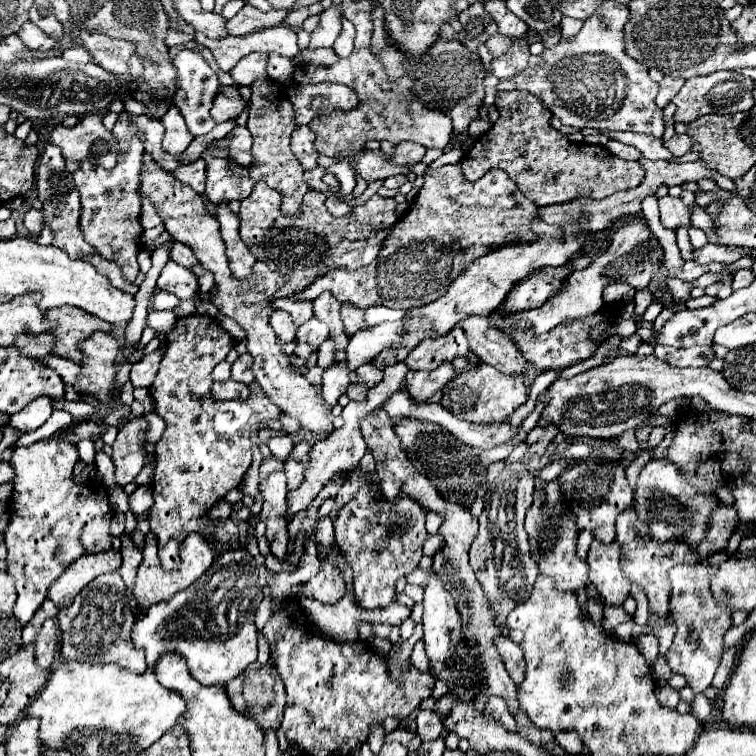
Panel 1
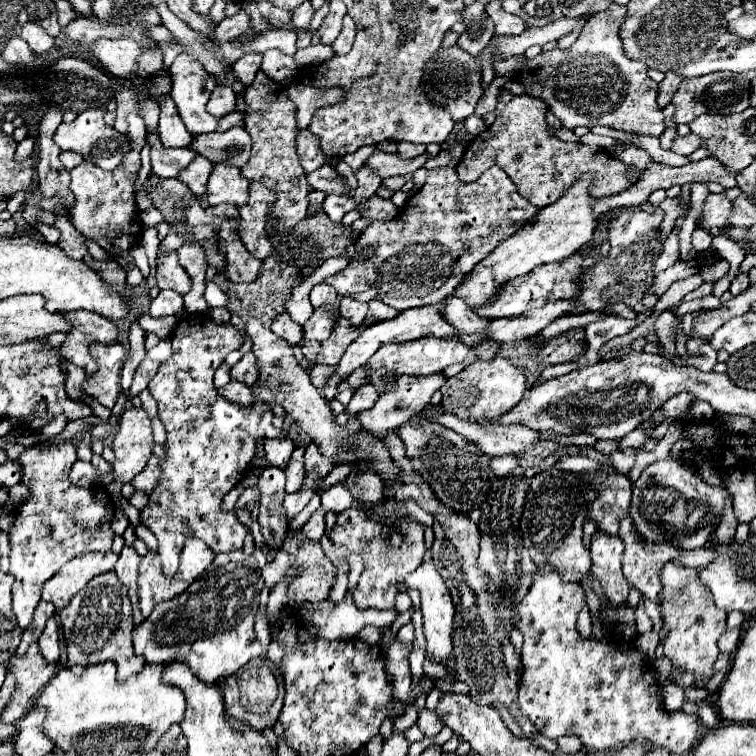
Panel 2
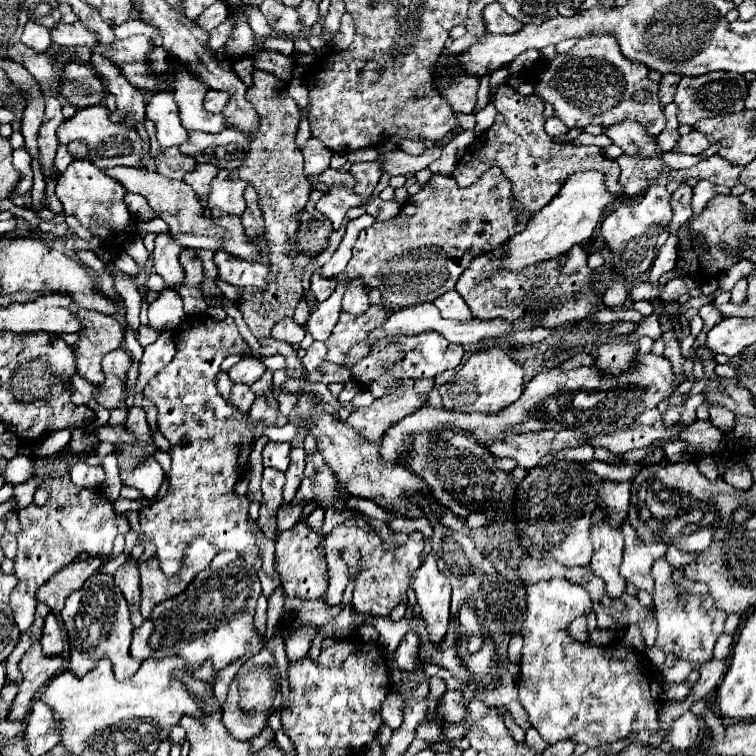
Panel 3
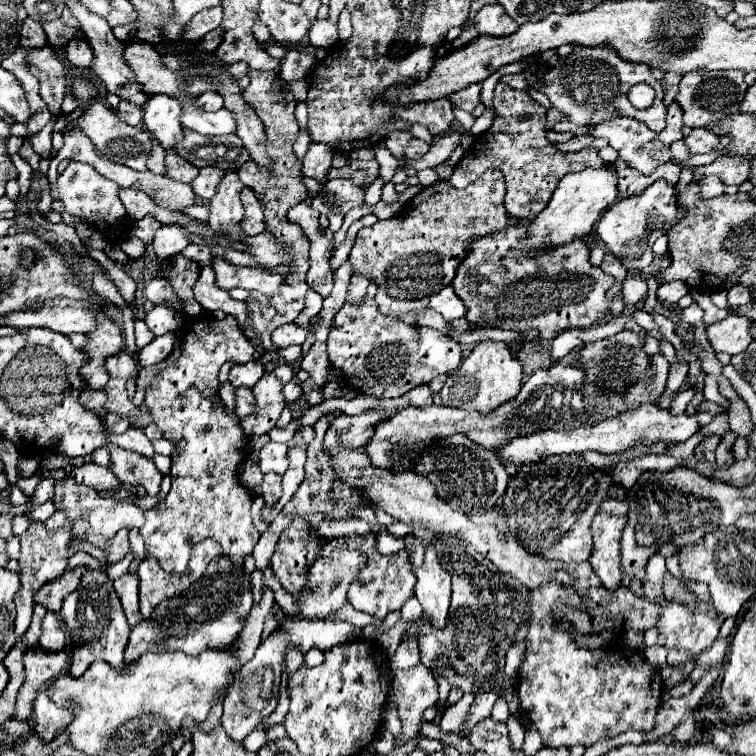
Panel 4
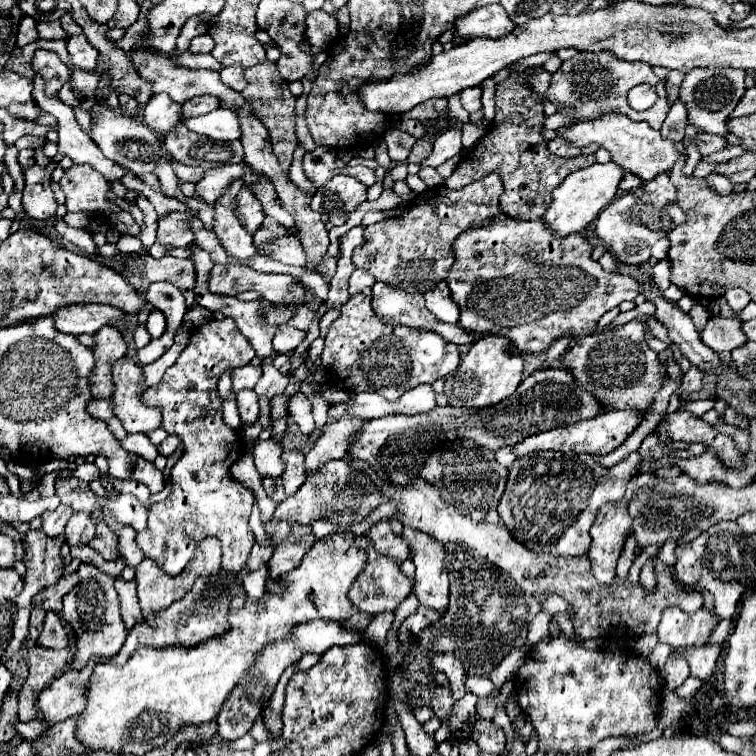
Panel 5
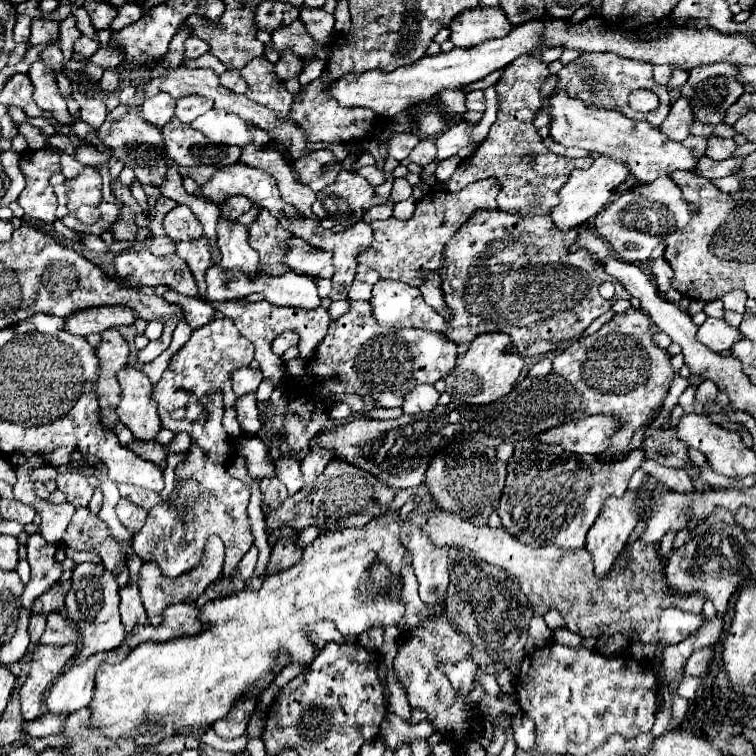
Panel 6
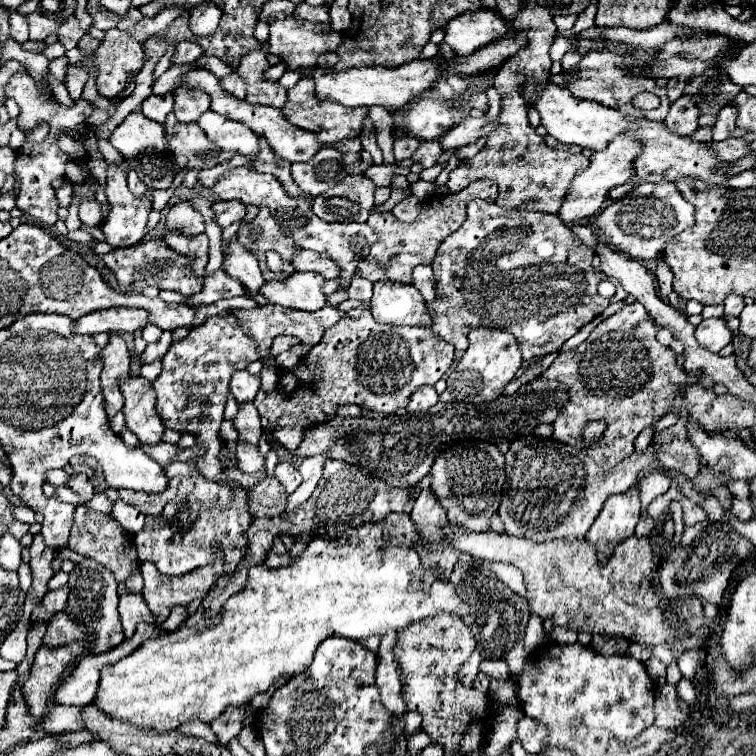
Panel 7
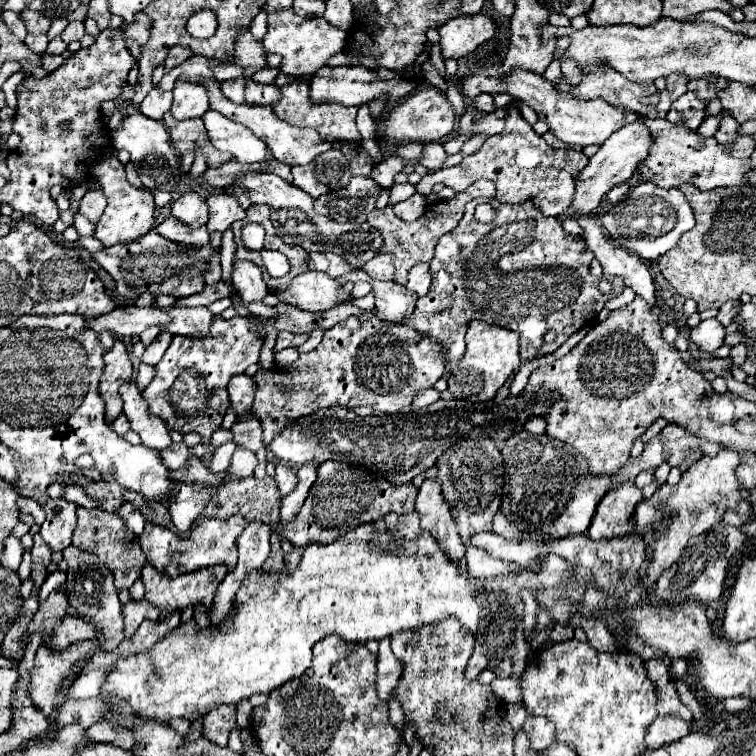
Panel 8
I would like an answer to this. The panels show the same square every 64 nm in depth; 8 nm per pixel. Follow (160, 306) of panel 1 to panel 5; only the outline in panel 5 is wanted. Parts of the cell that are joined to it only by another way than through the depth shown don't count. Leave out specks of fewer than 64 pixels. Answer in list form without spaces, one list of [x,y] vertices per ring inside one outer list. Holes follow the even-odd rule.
[[[152,312],[148,316],[148,322],[146,322],[146,330],[150,332],[152,338],[160,338],[164,334],[164,328],[166,328],[166,318],[162,312]]]

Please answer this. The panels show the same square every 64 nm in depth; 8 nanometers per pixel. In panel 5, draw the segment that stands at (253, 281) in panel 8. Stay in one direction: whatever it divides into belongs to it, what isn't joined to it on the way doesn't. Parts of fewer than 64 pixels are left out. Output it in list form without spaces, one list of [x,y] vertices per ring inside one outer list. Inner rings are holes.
[[[232,184],[232,188],[214,204],[214,232],[228,258],[244,264],[256,256],[256,248],[252,246],[252,234],[246,232],[246,228],[234,216],[234,198],[238,192],[240,184]]]

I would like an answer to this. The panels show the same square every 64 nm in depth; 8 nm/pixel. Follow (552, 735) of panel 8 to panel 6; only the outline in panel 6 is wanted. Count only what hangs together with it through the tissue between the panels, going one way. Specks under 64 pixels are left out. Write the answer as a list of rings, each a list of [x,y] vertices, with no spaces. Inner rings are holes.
[[[518,712],[510,718],[510,724],[512,724],[514,740],[516,740],[518,748],[522,748],[524,752],[536,750],[536,726],[532,724],[532,720],[528,716],[524,716],[522,712]]]

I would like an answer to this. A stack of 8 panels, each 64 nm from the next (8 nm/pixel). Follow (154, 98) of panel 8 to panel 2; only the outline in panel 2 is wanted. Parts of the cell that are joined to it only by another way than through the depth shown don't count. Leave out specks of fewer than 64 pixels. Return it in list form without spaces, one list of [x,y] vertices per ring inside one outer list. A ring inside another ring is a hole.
[[[170,96],[158,100],[160,106],[160,126],[158,138],[166,148],[184,148],[192,142],[192,134],[184,128],[184,122],[178,116],[176,104]]]

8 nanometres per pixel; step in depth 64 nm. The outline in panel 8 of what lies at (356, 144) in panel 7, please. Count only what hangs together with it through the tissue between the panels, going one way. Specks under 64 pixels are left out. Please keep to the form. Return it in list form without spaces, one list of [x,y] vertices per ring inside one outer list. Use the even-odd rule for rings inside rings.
[[[206,82],[204,84],[208,88],[210,94],[210,108],[222,112],[224,116],[228,116],[234,122],[244,124],[246,128],[250,128],[256,136],[260,136],[260,140],[264,138],[264,142],[268,144],[268,150],[272,152],[274,160],[288,164],[288,166],[296,166],[296,164],[310,164],[318,154],[330,150],[330,142],[322,140],[320,134],[312,128],[296,128],[286,124],[284,120],[276,118],[270,106],[250,106],[250,104],[232,104],[230,100],[224,100],[224,96],[220,96],[220,84],[218,82]]]

